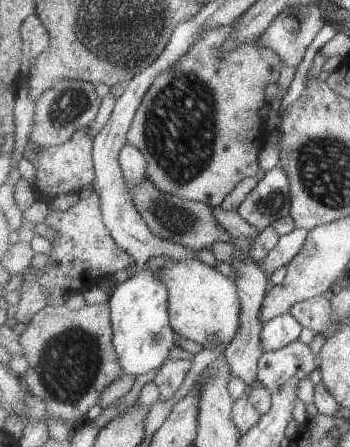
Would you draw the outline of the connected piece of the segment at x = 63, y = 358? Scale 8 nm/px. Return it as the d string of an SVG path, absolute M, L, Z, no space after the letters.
M110 302L85 305L78 310L63 307L44 306L27 324L20 337L23 353L28 357L30 368L22 377L27 391L37 395L46 404L48 414L46 419L64 421L65 425L75 428L79 421L85 422L87 411L93 405L99 404L103 391L123 376L123 367L119 363L118 352L114 346L114 326Z

